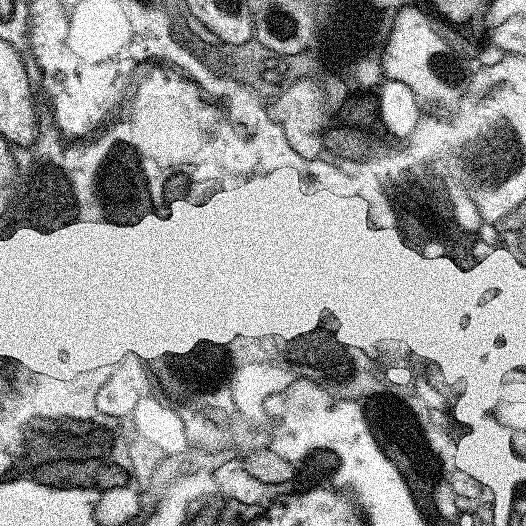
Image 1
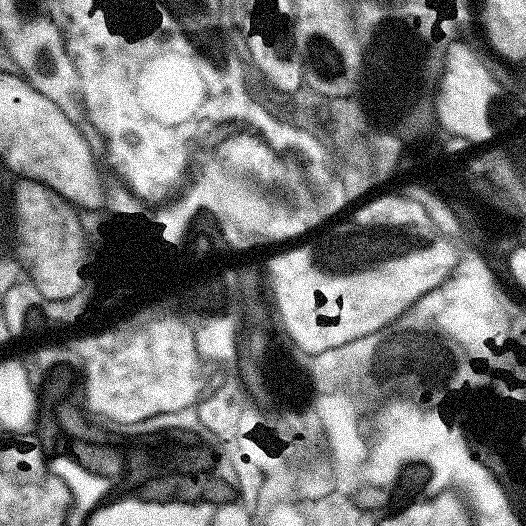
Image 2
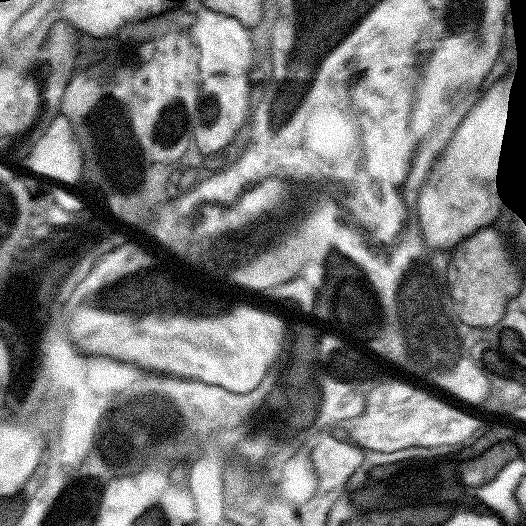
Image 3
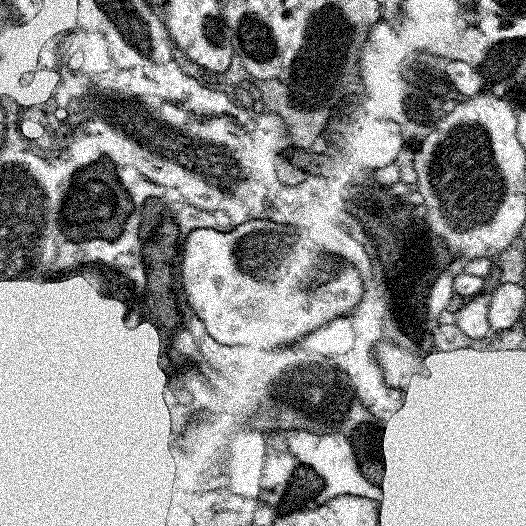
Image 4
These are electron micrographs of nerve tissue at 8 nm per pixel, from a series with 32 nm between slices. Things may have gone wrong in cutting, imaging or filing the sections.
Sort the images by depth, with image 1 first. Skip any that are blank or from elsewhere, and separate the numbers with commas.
1, 2, 3, 4

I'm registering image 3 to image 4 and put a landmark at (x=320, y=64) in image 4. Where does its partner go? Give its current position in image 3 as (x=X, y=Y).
(x=117, y=151)

